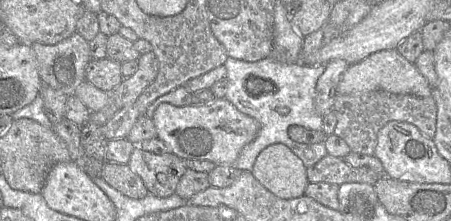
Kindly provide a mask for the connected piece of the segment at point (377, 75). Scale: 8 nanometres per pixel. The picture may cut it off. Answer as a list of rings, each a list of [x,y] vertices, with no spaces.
[[[396,49],[381,50],[358,63],[350,64],[337,85],[337,93],[342,95],[384,90],[394,94],[428,97],[431,95],[431,89],[427,79],[419,72],[415,64],[405,59]]]

